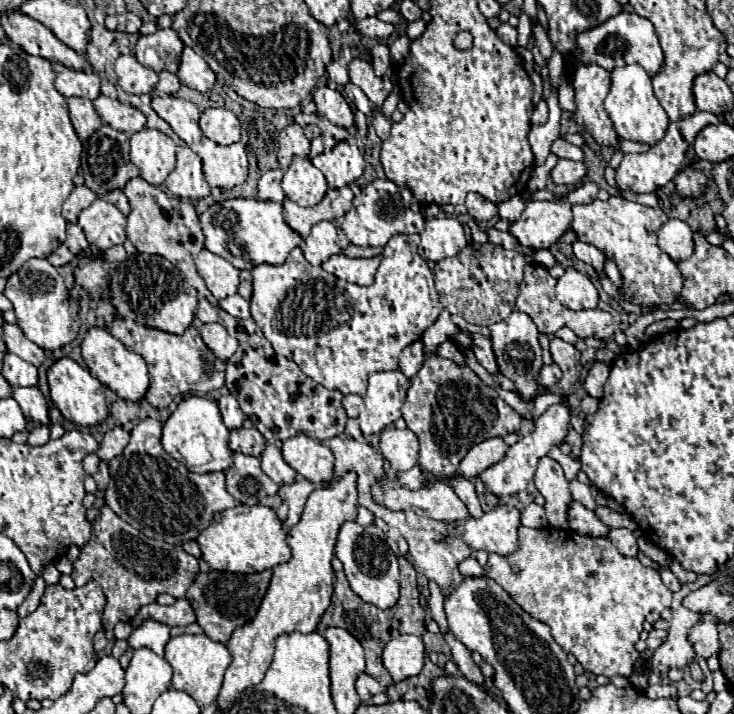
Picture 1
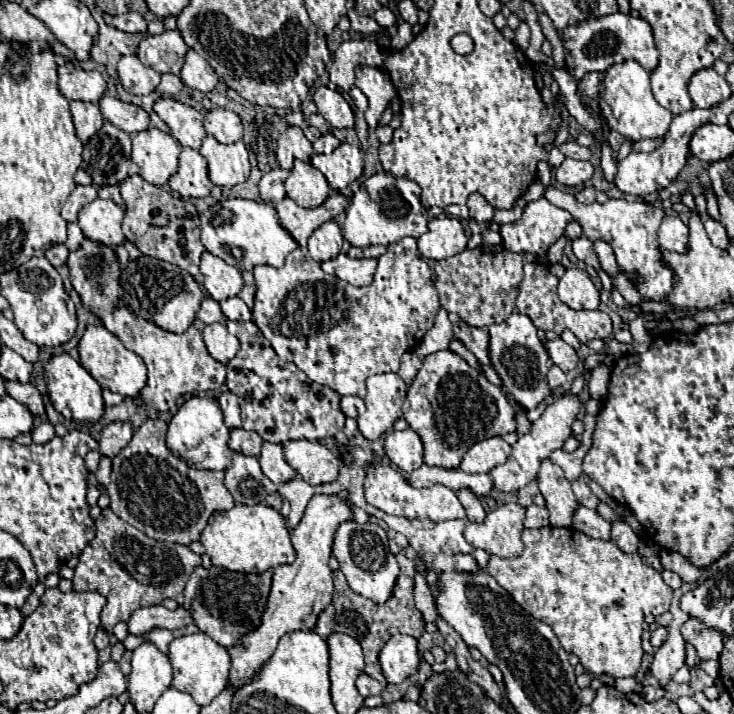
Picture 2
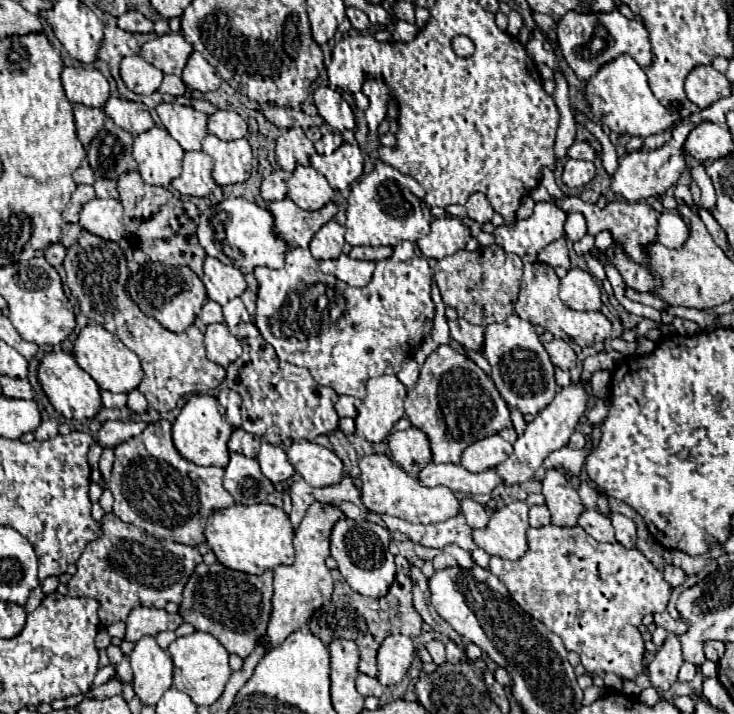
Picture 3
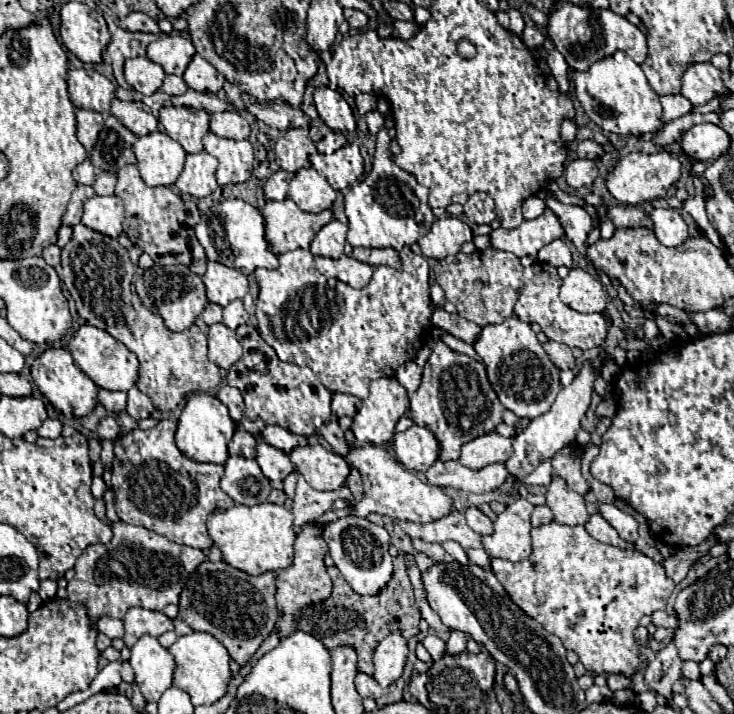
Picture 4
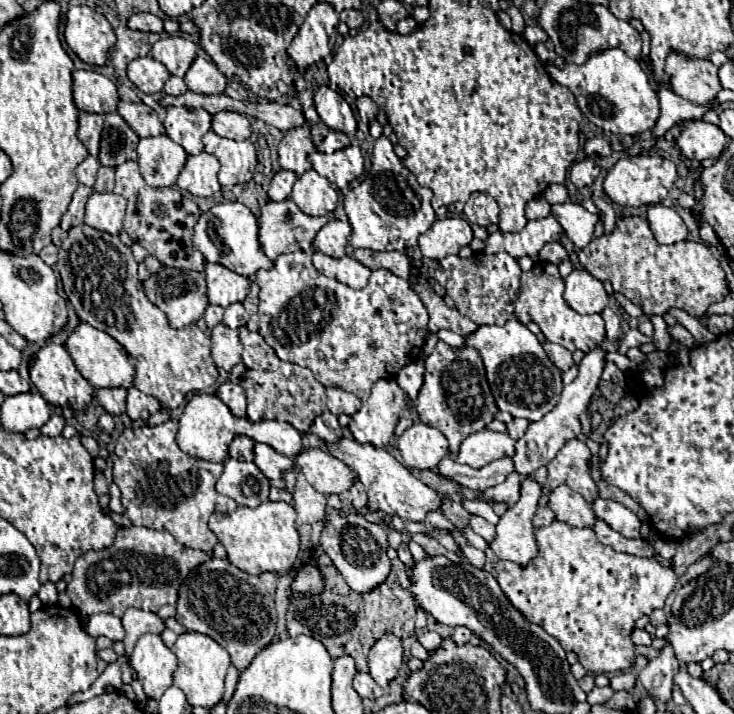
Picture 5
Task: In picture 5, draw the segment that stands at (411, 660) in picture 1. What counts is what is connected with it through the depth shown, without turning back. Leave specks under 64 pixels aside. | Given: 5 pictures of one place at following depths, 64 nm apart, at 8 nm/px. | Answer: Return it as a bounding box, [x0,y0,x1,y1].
[368,634,404,688]

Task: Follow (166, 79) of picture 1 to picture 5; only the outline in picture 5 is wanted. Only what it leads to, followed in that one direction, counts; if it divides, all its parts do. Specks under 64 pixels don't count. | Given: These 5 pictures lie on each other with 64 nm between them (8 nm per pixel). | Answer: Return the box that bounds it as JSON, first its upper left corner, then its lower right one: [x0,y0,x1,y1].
[164,76,188,96]

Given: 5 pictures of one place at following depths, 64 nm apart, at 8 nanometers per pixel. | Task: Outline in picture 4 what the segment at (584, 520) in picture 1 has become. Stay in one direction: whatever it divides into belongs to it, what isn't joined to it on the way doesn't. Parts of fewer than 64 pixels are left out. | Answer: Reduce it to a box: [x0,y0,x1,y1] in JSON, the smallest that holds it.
[584,514,634,548]

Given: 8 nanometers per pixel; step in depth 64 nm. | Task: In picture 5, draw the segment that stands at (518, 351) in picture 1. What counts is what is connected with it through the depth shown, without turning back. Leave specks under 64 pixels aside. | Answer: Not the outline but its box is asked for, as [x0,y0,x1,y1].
[466,318,562,422]

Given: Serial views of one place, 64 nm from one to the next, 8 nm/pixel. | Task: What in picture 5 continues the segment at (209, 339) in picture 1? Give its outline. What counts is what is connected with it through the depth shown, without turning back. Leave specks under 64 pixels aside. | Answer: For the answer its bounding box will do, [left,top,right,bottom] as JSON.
[212,324,242,372]

